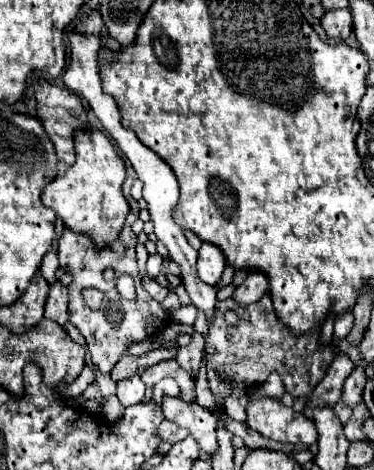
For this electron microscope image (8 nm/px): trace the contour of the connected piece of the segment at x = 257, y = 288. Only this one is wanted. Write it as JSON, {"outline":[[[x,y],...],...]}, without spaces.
{"outline":[[[249,273],[247,279],[235,289],[233,297],[235,297],[235,301],[249,305],[249,303],[261,299],[267,293],[267,289],[269,289],[269,283],[265,281],[263,273]]]}

